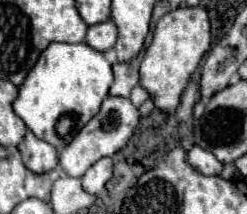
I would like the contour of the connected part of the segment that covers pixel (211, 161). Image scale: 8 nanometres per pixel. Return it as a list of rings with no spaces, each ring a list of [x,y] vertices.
[[[194,145],[190,151],[186,151],[186,161],[190,167],[194,167],[202,175],[220,175],[220,171],[222,171],[222,163],[212,153],[198,149],[198,145]]]

